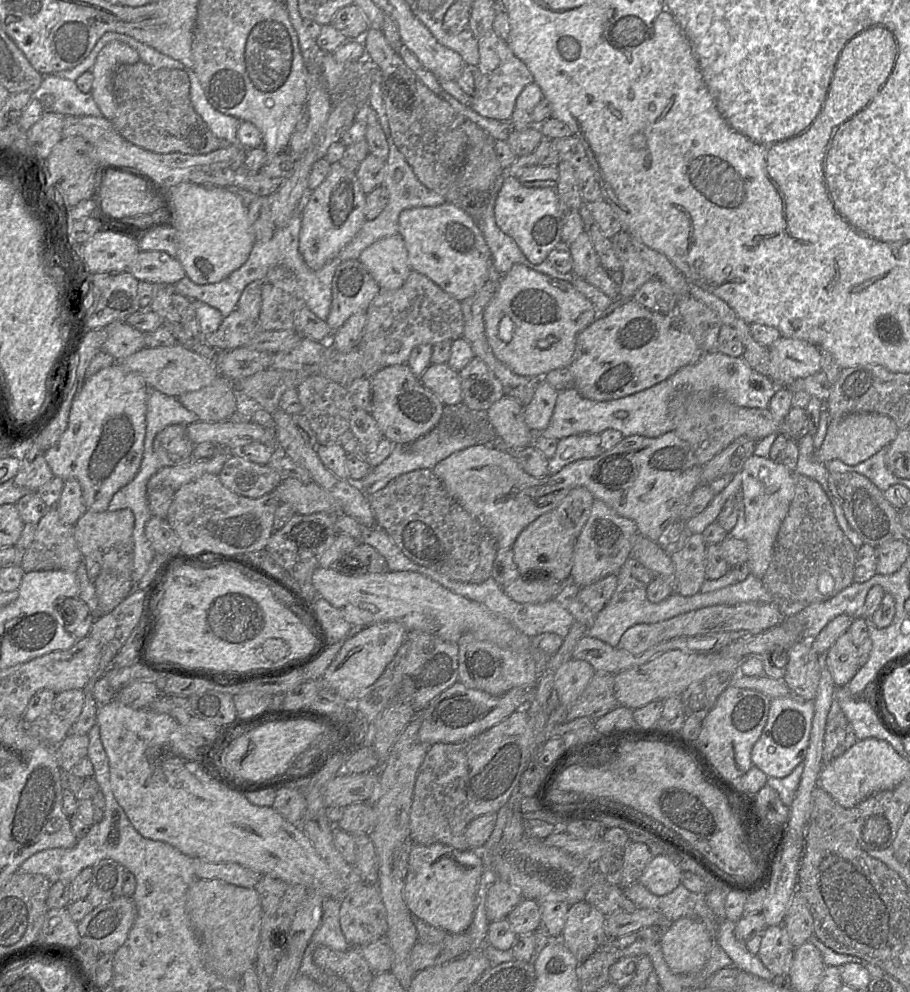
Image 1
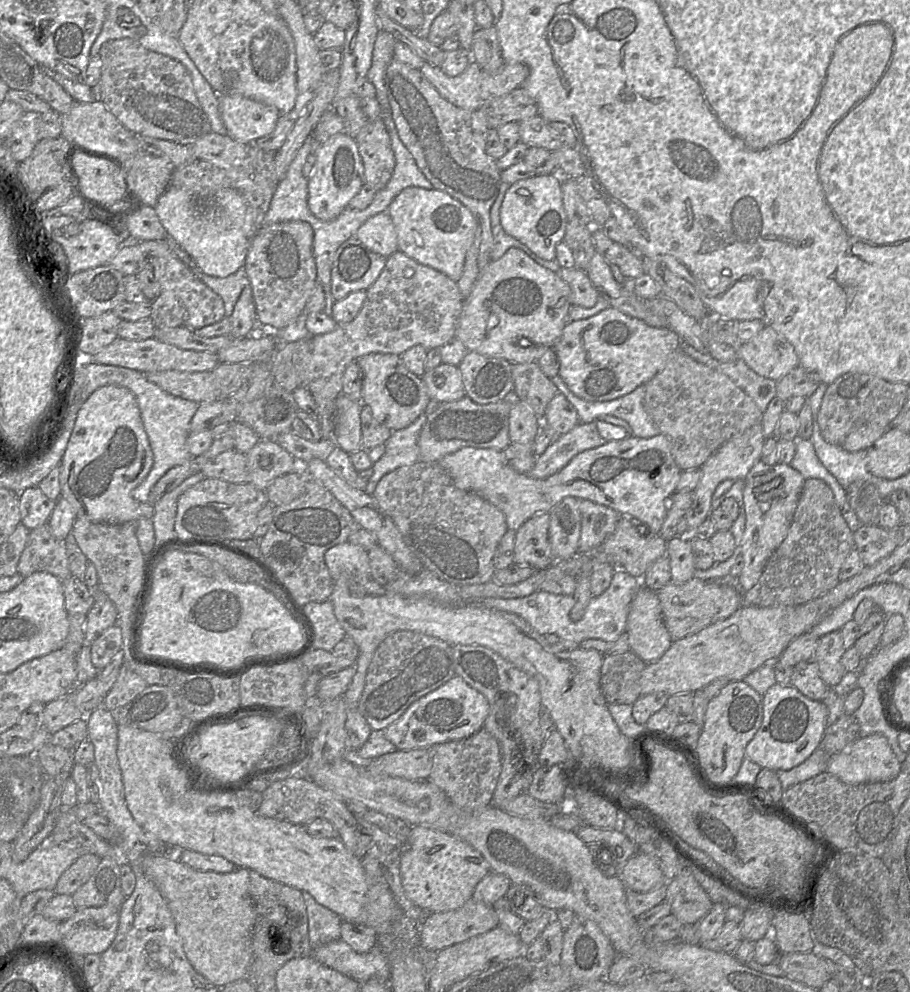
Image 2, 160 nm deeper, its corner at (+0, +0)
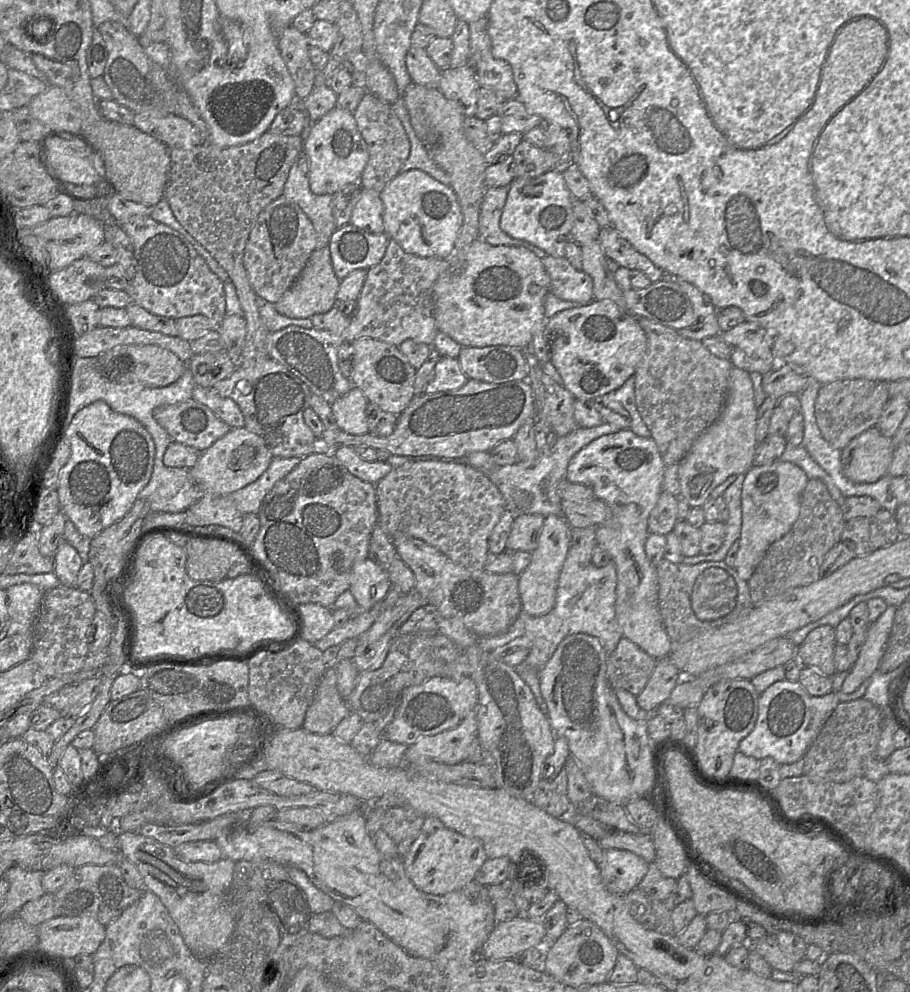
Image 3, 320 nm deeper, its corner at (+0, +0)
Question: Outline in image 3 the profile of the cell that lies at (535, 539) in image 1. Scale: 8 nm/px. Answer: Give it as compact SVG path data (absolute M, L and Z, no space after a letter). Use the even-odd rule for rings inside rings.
M538 514L521 515L514 518L507 540L507 551L533 553L538 546L545 517Z

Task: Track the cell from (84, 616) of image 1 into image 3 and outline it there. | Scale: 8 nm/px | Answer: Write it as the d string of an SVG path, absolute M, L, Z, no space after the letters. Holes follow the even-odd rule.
M63 538L53 556L53 571L60 584L66 587L76 587L78 573L83 564L84 554L80 554Z

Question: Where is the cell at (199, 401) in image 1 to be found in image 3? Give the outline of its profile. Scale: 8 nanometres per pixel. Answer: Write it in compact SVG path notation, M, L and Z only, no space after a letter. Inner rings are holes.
M119 345L98 357L99 372L115 383L140 383L152 387L166 387L177 381L185 372L188 363L173 352L157 345Z

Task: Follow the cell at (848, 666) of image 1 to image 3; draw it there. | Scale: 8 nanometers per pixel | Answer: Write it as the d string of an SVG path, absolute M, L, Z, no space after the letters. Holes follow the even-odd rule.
M823 625L811 631L798 646L798 659L804 667L811 667L826 676L836 673L834 648L835 629Z

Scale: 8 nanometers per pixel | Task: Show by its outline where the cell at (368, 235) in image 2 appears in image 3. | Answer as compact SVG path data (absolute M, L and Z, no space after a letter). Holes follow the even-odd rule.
M361 188L350 223L371 233L384 233L383 203L380 193Z

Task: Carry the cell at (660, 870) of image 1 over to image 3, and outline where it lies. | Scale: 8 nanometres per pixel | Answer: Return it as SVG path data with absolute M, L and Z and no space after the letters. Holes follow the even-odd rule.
M618 849L604 850L603 860L601 864L598 865L605 888L616 896L625 896L637 888L646 875L648 866L649 863L633 852Z

